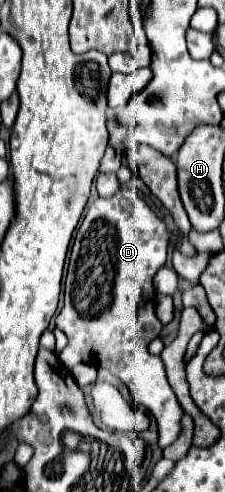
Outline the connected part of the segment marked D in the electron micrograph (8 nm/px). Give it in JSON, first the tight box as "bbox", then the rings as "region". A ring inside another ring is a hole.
{"bbox":[56,189,196,447],"region":[[[120,189],[114,197],[96,199],[90,205],[82,225],[78,227],[66,275],[66,293],[64,293],[66,299],[62,311],[56,317],[56,327],[64,331],[64,335],[68,337],[68,345],[60,353],[60,361],[64,363],[64,367],[72,369],[78,363],[88,363],[108,369],[112,375],[122,379],[130,389],[132,403],[144,405],[156,417],[160,447],[168,447],[180,437],[182,415],[184,415],[184,409],[180,407],[176,393],[172,391],[166,379],[162,357],[152,355],[148,351],[148,343],[154,337],[158,337],[162,331],[162,323],[156,319],[156,315],[148,313],[148,303],[156,299],[156,289],[152,279],[156,271],[166,263],[168,245],[181,250],[181,253],[188,257],[196,254],[189,240],[182,239],[178,233],[166,229],[164,221],[154,215],[154,211],[134,189]]]}

